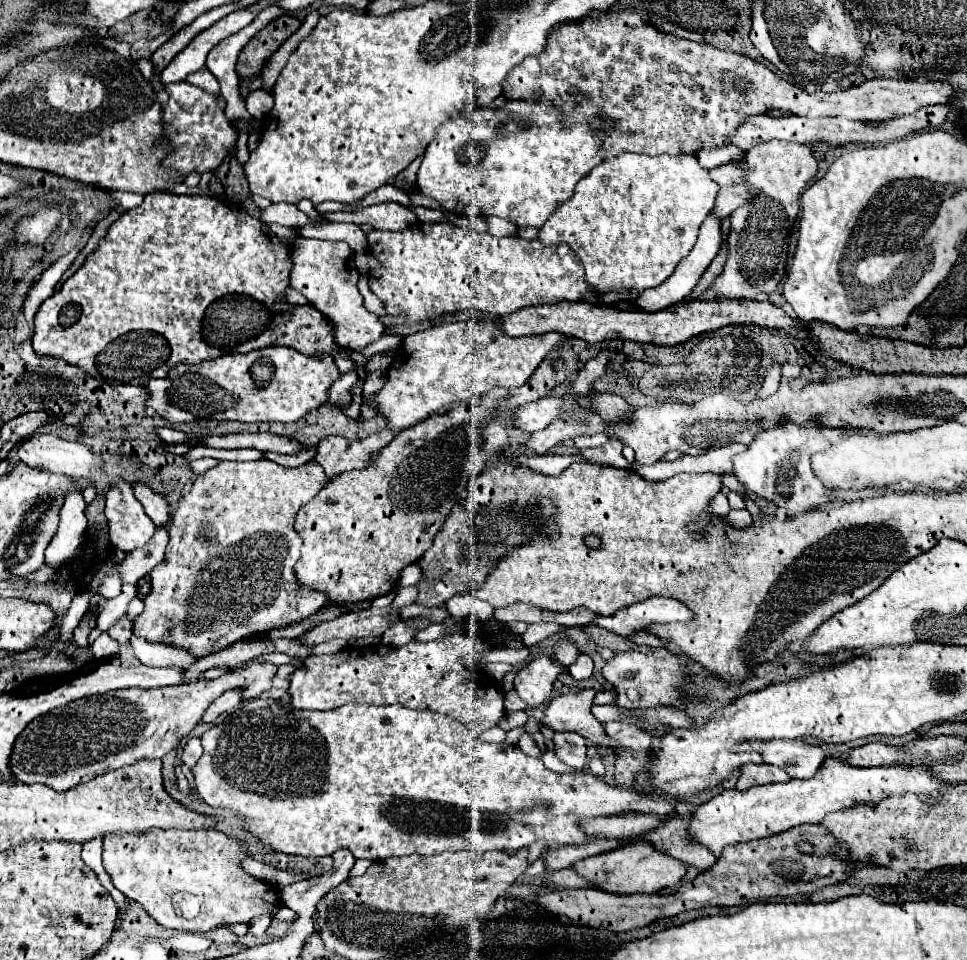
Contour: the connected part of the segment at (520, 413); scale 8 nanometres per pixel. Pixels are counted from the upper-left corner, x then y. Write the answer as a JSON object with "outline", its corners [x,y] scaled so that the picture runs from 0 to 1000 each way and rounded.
{"outline":[[[563,414],[552,420],[544,420],[544,424],[536,424],[532,428],[529,443],[544,451],[552,451],[573,439],[573,432],[577,432],[577,414]]]}

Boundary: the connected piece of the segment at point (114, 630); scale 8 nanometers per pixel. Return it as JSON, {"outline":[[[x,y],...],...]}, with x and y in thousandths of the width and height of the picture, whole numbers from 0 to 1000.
{"outline":[[[126,641],[114,655],[112,659],[116,659],[116,664],[120,664],[120,668],[124,672],[134,674],[134,664],[137,664],[137,647],[132,645],[132,641]]]}

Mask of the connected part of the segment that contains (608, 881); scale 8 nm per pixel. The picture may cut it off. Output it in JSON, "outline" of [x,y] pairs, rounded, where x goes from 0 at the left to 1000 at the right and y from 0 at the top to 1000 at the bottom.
{"outline":[[[666,876],[656,878],[656,880],[645,880],[645,882],[639,882],[635,886],[614,891],[614,893],[606,893],[602,897],[596,897],[592,903],[596,905],[596,909],[600,914],[610,918],[610,922],[614,926],[635,930],[635,932],[660,932],[660,930],[674,932],[674,930],[680,930],[683,926],[695,924],[701,918],[705,918],[705,914],[709,911],[709,905],[711,905],[707,899],[703,899],[691,891],[685,891],[683,886],[674,884]]]}

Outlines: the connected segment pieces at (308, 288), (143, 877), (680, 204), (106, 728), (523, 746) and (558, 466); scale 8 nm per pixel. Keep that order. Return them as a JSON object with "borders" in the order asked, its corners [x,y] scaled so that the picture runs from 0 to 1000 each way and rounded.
{"borders":[[[[306,249],[302,259],[302,282],[300,297],[308,301],[345,341],[345,353],[352,361],[372,366],[381,357],[397,349],[395,332],[381,326],[374,318],[374,307],[370,305],[370,280],[366,276],[366,264],[356,251],[331,251],[331,249]]],[[[157,864],[151,868],[130,868],[130,870],[110,870],[108,874],[108,905],[116,914],[116,920],[132,936],[149,943],[155,955],[174,966],[186,970],[217,970],[221,966],[238,961],[259,961],[267,953],[279,953],[290,945],[287,928],[256,909],[250,907],[248,897],[256,891],[250,889],[250,880],[232,868],[225,866],[176,866],[176,864]]],[[[649,159],[631,170],[620,170],[602,189],[598,189],[592,207],[579,211],[573,224],[556,241],[556,249],[565,257],[585,253],[602,272],[608,297],[618,305],[664,305],[670,299],[687,295],[687,291],[697,284],[703,270],[714,264],[726,230],[738,216],[740,203],[743,193],[734,186],[732,178],[724,174],[720,161],[670,164]]],[[[256,689],[256,691],[242,695],[240,699],[236,699],[234,703],[225,707],[207,707],[203,711],[165,716],[165,718],[122,718],[122,720],[114,720],[114,724],[99,724],[93,728],[74,730],[68,736],[60,736],[48,745],[41,745],[39,749],[29,753],[23,766],[19,766],[14,780],[10,784],[12,809],[17,816],[43,816],[56,824],[70,824],[83,816],[97,811],[99,807],[134,797],[143,791],[170,789],[182,778],[186,770],[194,768],[194,764],[207,753],[213,736],[223,726],[228,726],[232,720],[238,720],[238,718],[252,718],[250,730],[263,728],[281,716],[283,701],[285,701],[285,693]]],[[[542,764],[542,766],[538,768],[536,780],[538,780],[542,786],[546,786],[546,789],[558,789],[558,780],[556,780],[556,776],[554,776],[552,768],[550,768],[550,766],[546,766],[546,764]]],[[[560,474],[560,476],[534,476],[542,486],[548,486],[550,491],[556,491],[560,495],[579,495],[585,486],[592,482],[602,480],[600,474]]]]}

